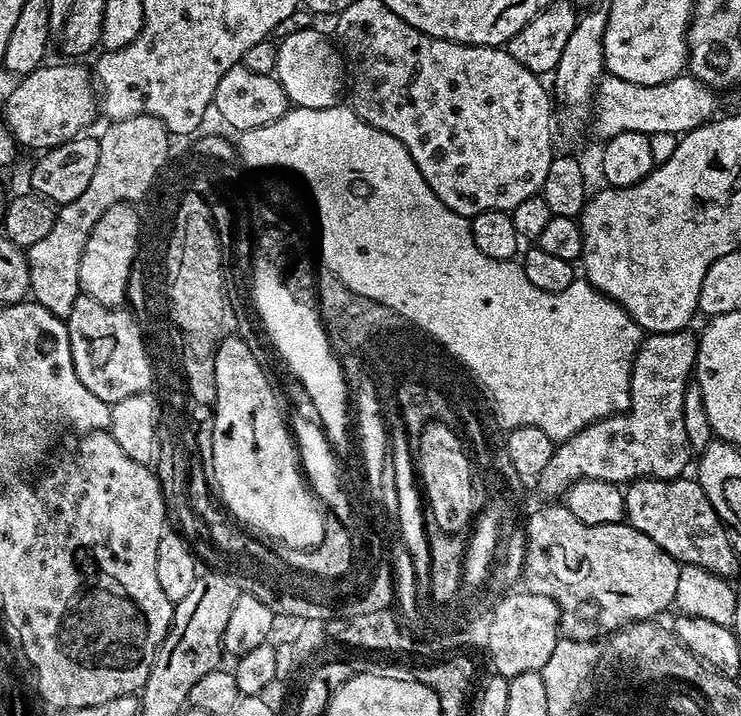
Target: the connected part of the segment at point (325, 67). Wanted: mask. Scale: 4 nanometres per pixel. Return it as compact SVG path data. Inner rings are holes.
M300 28L278 44L275 78L297 108L322 110L341 103L340 91L346 88L346 65L343 55L331 39L312 28Z

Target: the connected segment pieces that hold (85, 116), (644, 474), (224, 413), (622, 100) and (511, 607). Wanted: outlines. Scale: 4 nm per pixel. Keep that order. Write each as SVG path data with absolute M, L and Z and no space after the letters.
M80 62L45 63L30 74L19 77L4 104L2 118L21 149L47 150L81 135L84 128L98 116L94 99L94 76Z
M691 331L653 332L645 335L640 348L632 359L630 378L630 406L623 414L607 416L594 422L569 440L556 445L550 463L538 478L538 485L548 498L560 498L569 486L579 480L601 480L611 484L627 486L633 480L675 480L685 475L690 449L686 438L686 425L682 423L682 398L686 394L696 366L697 337Z
M228 340L224 343L224 349L220 349L214 358L216 402L211 436L210 476L219 503L233 521L269 541L277 540L278 543L285 544L282 545L285 549L313 550L323 542L326 512L305 479L289 421L284 421L284 416L280 413L276 392L264 373L265 365L252 360L248 351L250 349L242 347L237 340Z
M605 74L596 88L590 128L604 142L623 132L645 132L647 136L659 132L683 134L708 123L717 115L716 96L713 89L691 74L681 74L654 86L642 86Z
M512 590L496 601L490 612L486 652L492 659L495 675L511 678L527 672L539 672L554 654L560 630L560 607L542 594Z

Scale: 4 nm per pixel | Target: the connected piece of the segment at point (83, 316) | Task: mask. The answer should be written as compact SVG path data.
M82 294L74 302L74 310L70 310L66 323L74 370L82 386L86 386L94 398L102 398L102 402L111 406L144 389L144 384L152 376L151 362L144 336L131 311L123 307L107 308L102 302L94 302L94 298Z

